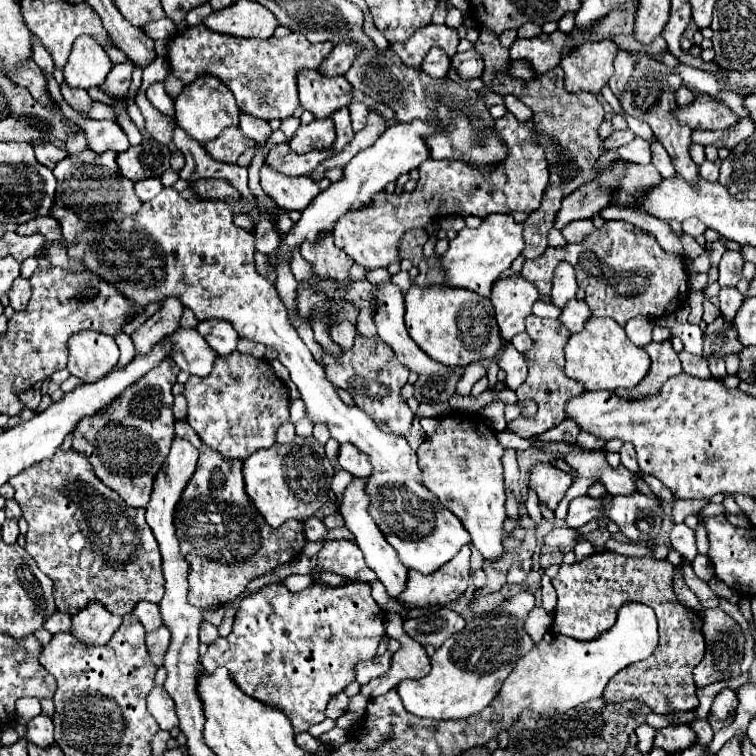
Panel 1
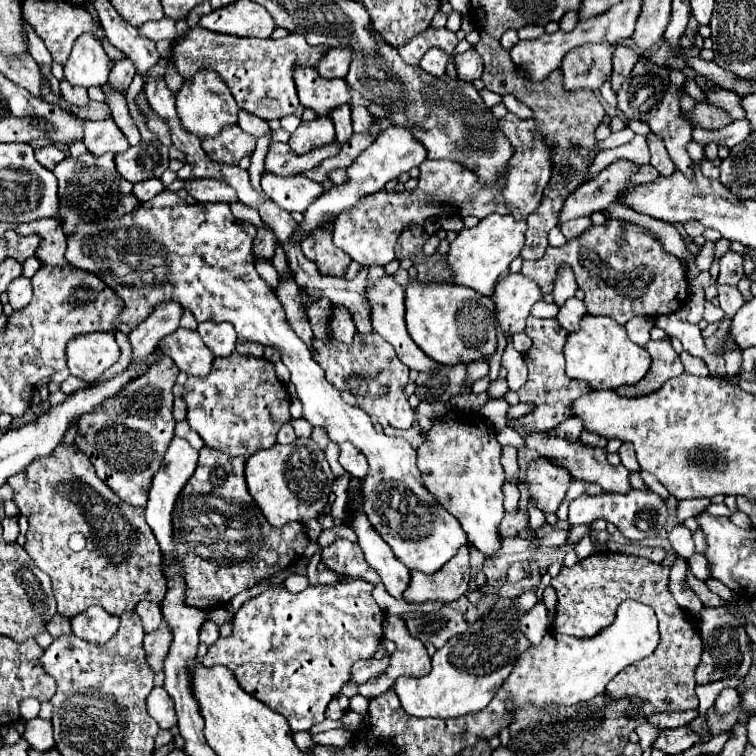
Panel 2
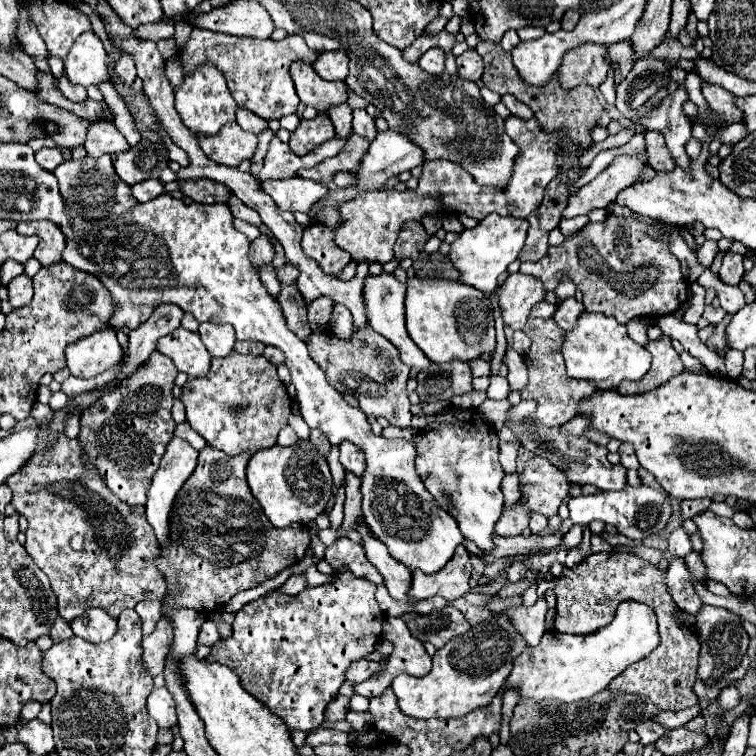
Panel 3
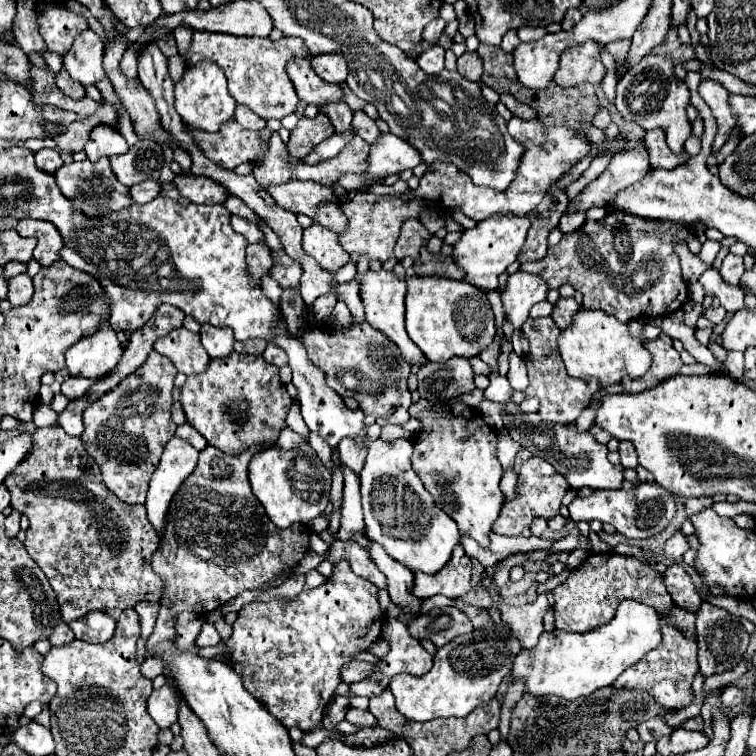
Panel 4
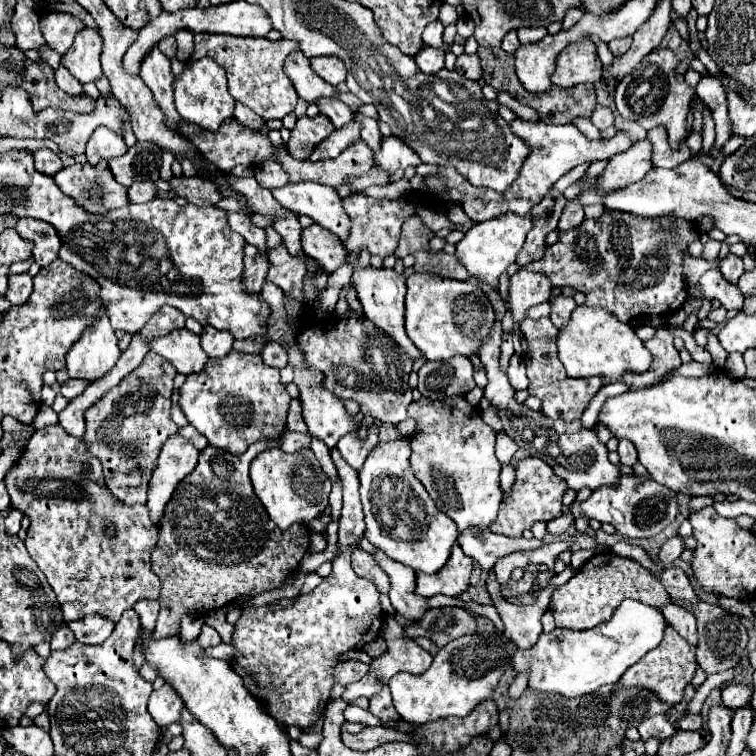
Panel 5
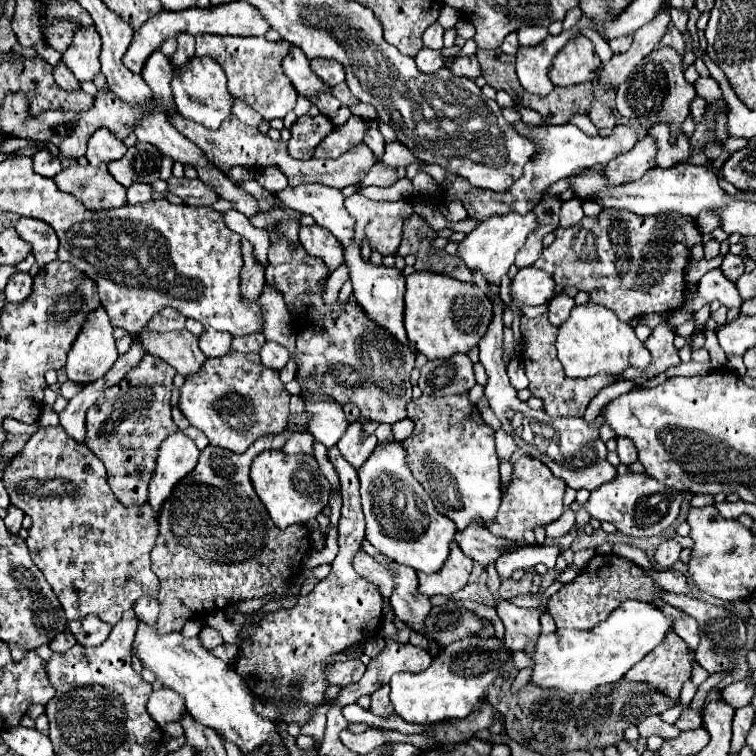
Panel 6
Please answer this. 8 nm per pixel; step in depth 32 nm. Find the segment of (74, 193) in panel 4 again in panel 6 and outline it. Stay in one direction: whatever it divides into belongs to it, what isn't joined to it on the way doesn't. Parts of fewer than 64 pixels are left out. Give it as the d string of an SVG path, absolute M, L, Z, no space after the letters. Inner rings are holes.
M106 164L94 166L70 166L54 176L60 190L80 198L86 208L110 210L126 204L126 188L112 180Z

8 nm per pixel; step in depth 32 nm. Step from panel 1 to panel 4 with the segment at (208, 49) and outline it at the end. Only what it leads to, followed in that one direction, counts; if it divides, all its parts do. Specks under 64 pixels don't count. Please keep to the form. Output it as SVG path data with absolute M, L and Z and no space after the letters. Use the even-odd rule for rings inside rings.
M194 32L192 46L184 56L186 64L192 66L200 60L216 62L228 78L230 96L248 106L260 118L282 120L286 114L292 114L298 106L298 96L292 80L286 74L286 62L292 56L308 56L302 40L298 38L282 38L272 42L270 38L238 38L232 34L212 34L212 32Z

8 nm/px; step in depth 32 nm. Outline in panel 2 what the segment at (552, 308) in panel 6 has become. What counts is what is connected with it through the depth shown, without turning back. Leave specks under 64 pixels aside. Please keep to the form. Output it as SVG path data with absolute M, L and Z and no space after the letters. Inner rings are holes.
M568 298L568 300L560 306L560 312L558 312L556 320L558 320L558 324L560 324L564 330L576 332L584 314L586 314L584 302L578 300L578 298Z

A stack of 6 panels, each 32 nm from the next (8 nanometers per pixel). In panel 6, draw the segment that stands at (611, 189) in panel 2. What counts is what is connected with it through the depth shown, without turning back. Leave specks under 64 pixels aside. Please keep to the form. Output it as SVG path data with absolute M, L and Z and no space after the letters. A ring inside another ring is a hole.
M652 136L642 138L630 152L614 158L606 166L610 184L622 184L626 180L638 180L656 166L656 140Z

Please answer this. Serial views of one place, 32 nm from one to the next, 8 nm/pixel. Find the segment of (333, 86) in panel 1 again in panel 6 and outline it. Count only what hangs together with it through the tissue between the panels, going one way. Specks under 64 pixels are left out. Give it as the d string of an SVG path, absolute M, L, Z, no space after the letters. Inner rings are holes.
M290 46L288 56L284 56L282 70L290 78L290 82L294 84L296 92L306 96L306 98L316 96L320 92L330 92L330 88L326 84L322 84L318 80L318 76L312 72L310 62L304 56L304 52L300 48L296 48L296 46Z

